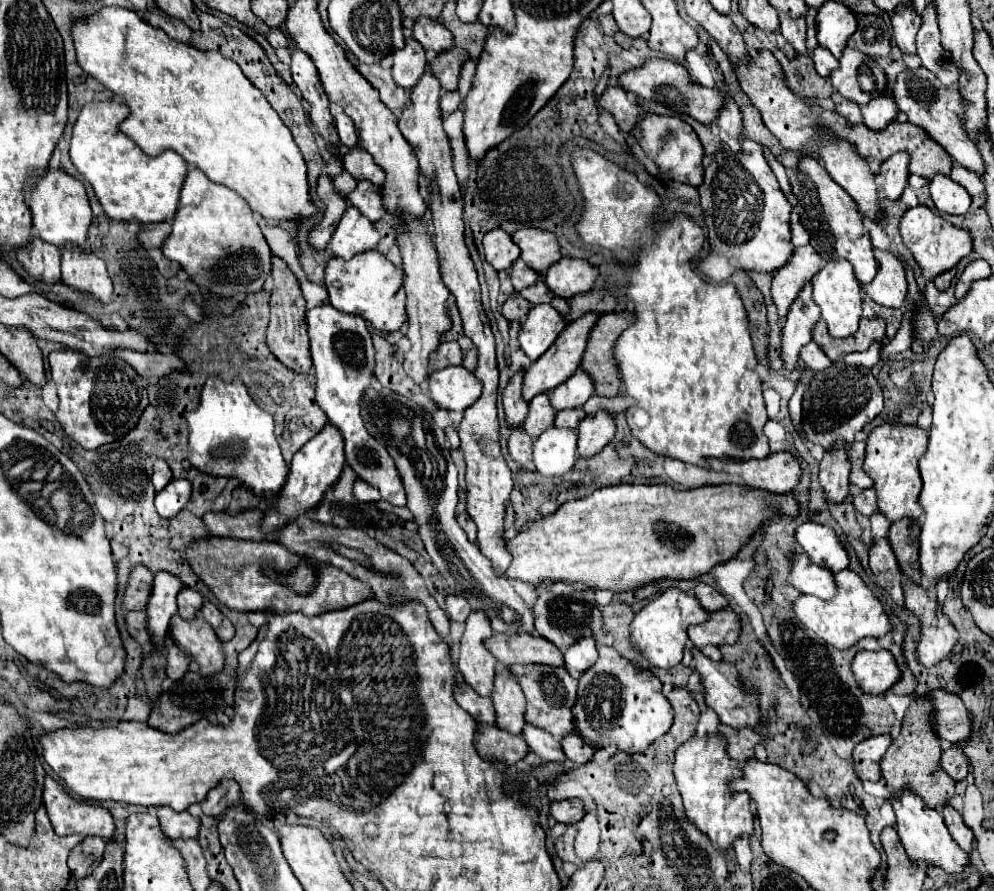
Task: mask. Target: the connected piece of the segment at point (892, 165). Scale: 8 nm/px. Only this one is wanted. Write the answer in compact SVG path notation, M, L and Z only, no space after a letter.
M901 151L901 153L895 153L893 157L889 157L887 161L883 161L879 177L883 177L885 195L889 199L899 199L907 185L907 179L909 179L909 155L905 155L905 151Z

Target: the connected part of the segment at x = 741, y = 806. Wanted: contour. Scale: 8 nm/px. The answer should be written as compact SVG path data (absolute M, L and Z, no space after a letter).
M721 733L715 735L693 735L691 739L687 739L677 751L675 751L675 761L673 761L673 773L677 779L677 787L679 793L683 797L683 805L687 811L687 817L703 831L709 835L709 839L713 841L713 845L717 849L729 849L733 845L733 841L737 837L741 837L743 833L751 835L753 833L753 813L749 809L749 793L735 793L729 783L733 779L741 777L741 767L737 761L733 761L727 753L727 739Z

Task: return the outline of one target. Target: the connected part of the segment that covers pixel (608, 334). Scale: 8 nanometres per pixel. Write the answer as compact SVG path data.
M619 313L601 315L591 331L587 351L583 355L581 369L595 381L595 393L603 397L615 397L623 391L621 375L617 375L617 361L613 359L613 347L621 331L633 323L635 315L621 317Z

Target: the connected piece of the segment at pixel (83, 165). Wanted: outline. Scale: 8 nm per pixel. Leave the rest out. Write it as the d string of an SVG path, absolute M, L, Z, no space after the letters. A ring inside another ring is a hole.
M103 101L103 103L87 103L73 127L73 139L71 139L71 161L77 167L77 171L91 183L99 203L103 205L105 213L111 219L117 221L129 221L137 219L141 223L161 223L167 219L173 219L177 205L179 205L179 193L183 187L183 181L189 173L189 167L181 155L175 151L165 151L159 157L149 157L147 153L137 147L133 139L129 139L121 129L119 123L129 117L129 107L125 103L117 101Z

